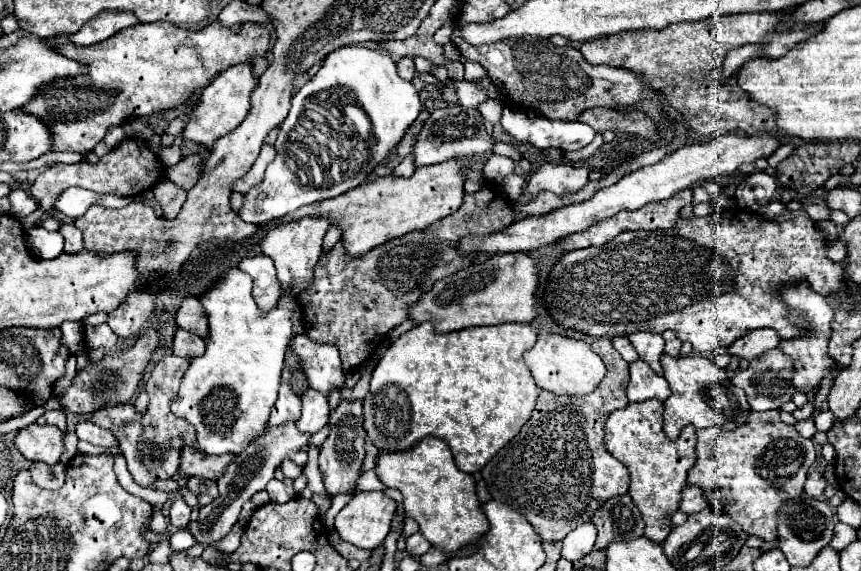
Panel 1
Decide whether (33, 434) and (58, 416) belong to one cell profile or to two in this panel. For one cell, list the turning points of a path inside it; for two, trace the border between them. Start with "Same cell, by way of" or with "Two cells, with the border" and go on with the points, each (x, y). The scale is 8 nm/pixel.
Two cells, with the border (36, 422), (40, 425), (56, 426), (58, 429), (64, 430), (65, 432)

